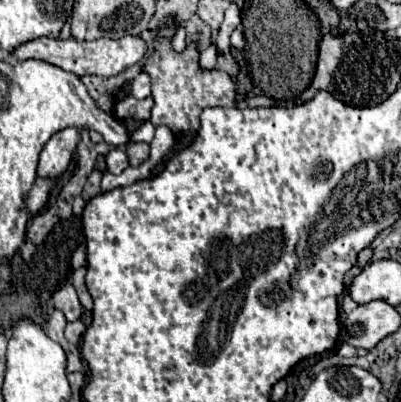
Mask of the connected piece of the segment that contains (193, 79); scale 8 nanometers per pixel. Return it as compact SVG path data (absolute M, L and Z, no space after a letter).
M174 16L168 18L166 24L160 26L154 38L154 52L146 58L142 70L152 80L152 98L154 108L150 122L154 126L168 126L174 134L178 132L198 132L200 130L200 112L208 106L236 106L236 84L222 70L204 70L200 66L200 52L196 44L188 44L182 52L172 48L172 36L178 30L178 22Z

